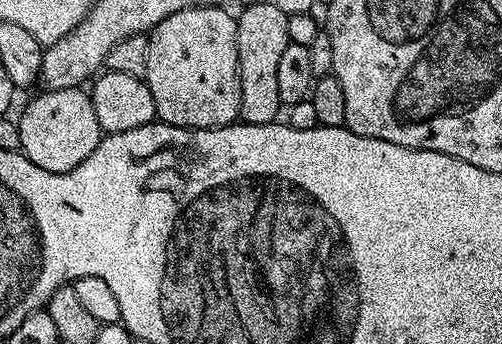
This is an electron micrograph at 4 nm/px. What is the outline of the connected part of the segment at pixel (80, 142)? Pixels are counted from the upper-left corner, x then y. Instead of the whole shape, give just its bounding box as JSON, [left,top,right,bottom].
[16,88,104,172]

